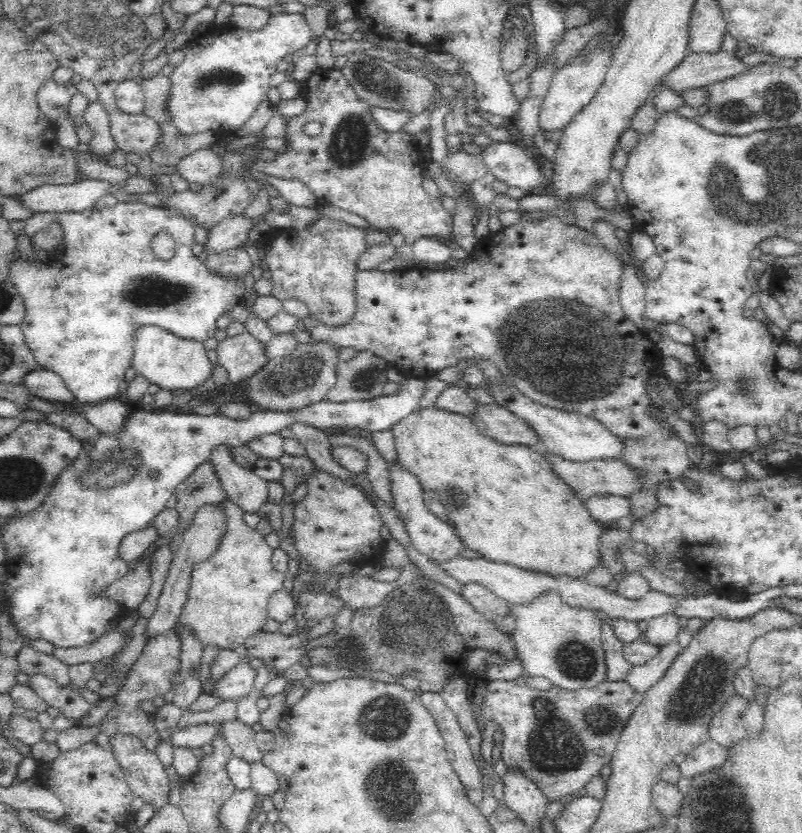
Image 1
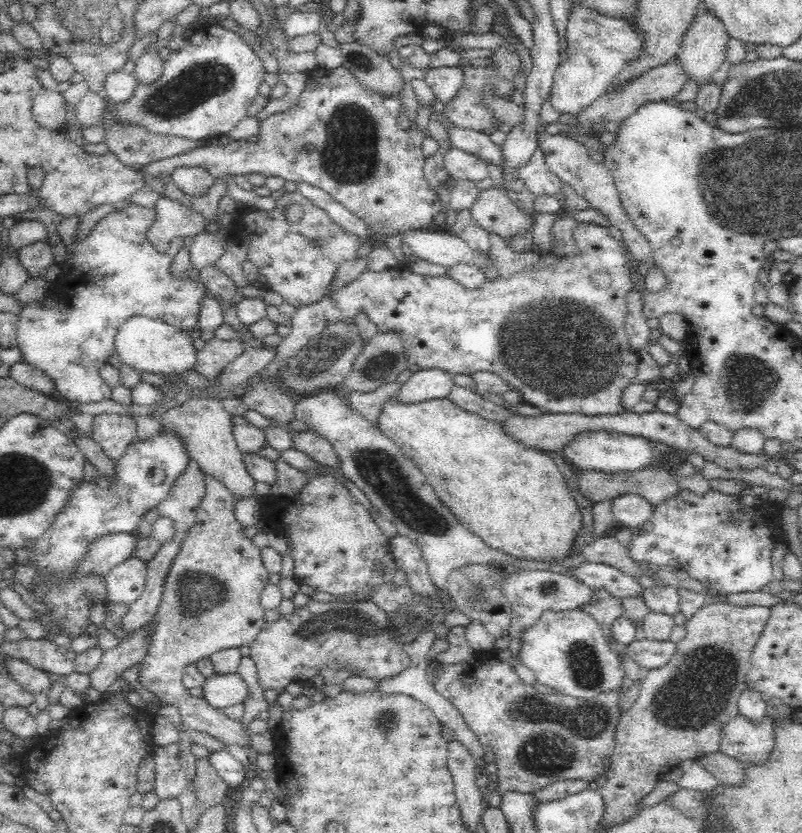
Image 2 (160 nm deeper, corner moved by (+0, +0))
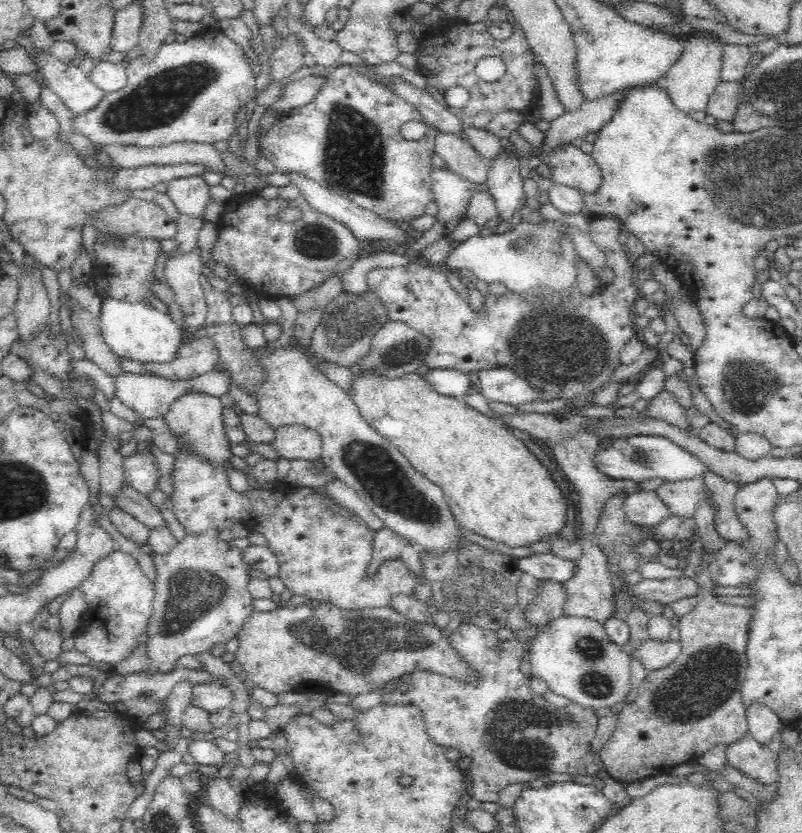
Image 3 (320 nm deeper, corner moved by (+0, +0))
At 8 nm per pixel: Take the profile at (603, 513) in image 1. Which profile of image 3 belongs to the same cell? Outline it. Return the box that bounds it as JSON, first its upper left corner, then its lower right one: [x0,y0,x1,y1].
[624,491,672,528]

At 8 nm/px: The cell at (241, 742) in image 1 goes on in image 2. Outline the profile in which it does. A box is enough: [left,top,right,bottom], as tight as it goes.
[138,474,268,753]

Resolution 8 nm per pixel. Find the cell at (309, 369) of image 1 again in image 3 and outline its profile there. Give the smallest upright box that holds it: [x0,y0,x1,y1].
[308,287,389,369]

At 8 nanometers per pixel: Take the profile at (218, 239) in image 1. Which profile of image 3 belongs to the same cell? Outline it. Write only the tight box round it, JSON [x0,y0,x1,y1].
[164,248,206,332]

